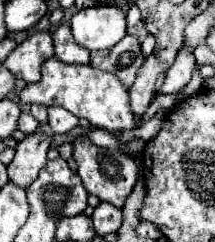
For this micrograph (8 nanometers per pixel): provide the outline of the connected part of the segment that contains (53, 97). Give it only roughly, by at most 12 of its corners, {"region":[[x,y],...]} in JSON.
{"region":[[43,63],[23,103],[61,105],[93,127],[129,131],[178,93],[156,94],[135,123],[127,87],[91,65]]}

